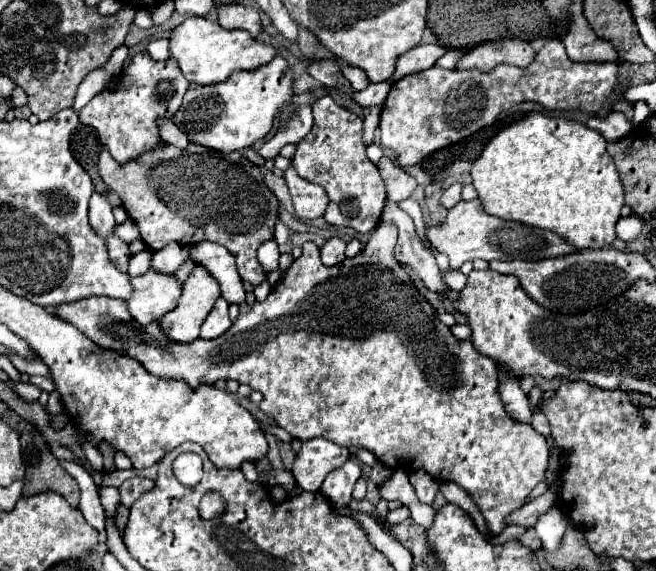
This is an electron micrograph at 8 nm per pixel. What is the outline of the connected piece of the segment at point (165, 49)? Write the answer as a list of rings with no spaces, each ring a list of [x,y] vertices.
[[[157,39],[157,41],[151,41],[149,45],[147,45],[147,51],[149,51],[149,55],[153,57],[153,59],[157,59],[157,61],[165,61],[165,59],[169,59],[169,41],[167,39]]]

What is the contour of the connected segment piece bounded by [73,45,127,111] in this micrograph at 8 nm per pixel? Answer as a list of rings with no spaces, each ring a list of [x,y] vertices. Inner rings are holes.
[[[121,45],[121,47],[117,47],[117,49],[111,53],[111,57],[109,57],[109,61],[107,61],[105,65],[101,65],[101,67],[95,69],[95,71],[91,71],[91,73],[81,81],[81,85],[79,85],[79,89],[77,89],[73,109],[79,111],[81,107],[85,107],[85,105],[93,99],[95,93],[107,89],[107,87],[113,83],[113,79],[117,79],[117,77],[121,75],[125,59],[127,59],[127,47]]]

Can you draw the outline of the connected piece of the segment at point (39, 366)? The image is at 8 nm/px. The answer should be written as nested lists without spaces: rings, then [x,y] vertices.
[[[41,361],[27,363],[25,373],[27,373],[27,375],[41,375],[41,377],[49,377],[49,379],[51,379],[51,371],[49,371],[49,367],[47,367],[45,363],[41,363]]]

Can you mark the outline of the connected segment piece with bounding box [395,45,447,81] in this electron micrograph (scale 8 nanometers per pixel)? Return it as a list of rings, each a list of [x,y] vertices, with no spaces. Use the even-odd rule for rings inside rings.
[[[417,45],[415,49],[403,53],[395,61],[395,81],[433,67],[435,61],[441,55],[445,55],[445,51],[447,49],[441,47],[441,45]]]

